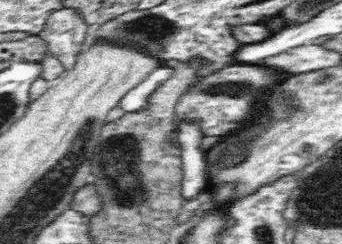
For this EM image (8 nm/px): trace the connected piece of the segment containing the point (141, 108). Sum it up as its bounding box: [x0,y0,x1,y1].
[120,65,172,115]

